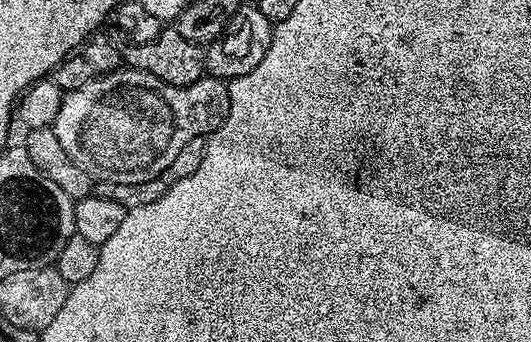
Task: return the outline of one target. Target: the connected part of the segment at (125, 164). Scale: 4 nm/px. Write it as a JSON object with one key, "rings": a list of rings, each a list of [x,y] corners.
{"rings":[[[121,67],[104,77],[96,77],[82,87],[64,93],[56,122],[50,126],[58,135],[58,143],[72,162],[82,167],[99,183],[146,183],[170,167],[172,160],[195,137],[207,138],[226,119],[230,111],[230,95],[225,82],[203,76],[189,85],[171,85],[135,67]]]}

